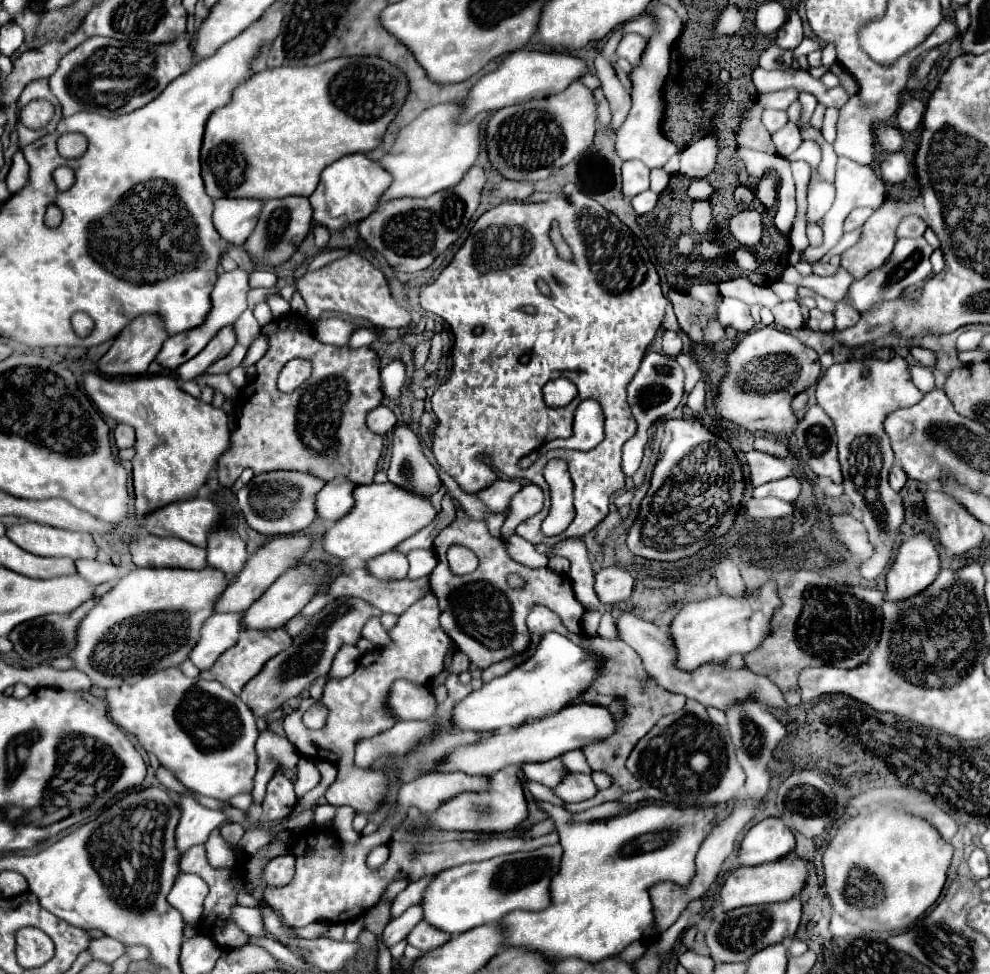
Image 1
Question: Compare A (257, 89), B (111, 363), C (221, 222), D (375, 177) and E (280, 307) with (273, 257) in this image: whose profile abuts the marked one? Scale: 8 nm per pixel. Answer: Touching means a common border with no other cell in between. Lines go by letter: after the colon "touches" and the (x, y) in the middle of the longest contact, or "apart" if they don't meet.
A: touches (288, 195)
B: apart
C: touches (256, 223)
D: touches (312, 212)
E: apart

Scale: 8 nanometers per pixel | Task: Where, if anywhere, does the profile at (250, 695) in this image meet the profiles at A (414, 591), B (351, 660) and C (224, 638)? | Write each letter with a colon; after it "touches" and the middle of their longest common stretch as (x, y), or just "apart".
A: touches (358, 598)
B: touches (336, 653)
C: apart

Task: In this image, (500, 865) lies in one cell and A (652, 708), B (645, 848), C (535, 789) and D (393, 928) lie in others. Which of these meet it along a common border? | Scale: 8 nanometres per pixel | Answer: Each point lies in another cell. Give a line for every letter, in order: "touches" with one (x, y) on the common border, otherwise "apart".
A: apart
B: touches (550, 889)
C: apart
D: touches (422, 911)

